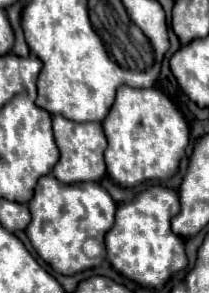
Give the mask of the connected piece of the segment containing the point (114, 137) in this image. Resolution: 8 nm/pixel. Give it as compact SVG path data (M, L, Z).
M122 85L116 101L102 121L108 147L104 153L110 179L120 187L134 187L142 181L168 179L178 171L178 163L190 141L190 129L184 115L162 91L136 89Z

